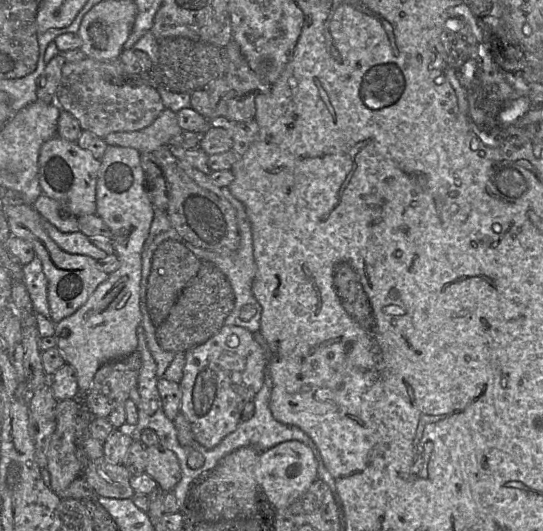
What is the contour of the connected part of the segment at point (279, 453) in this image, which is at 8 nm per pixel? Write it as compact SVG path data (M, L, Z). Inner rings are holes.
M291 440L282 442L261 452L261 456L255 467L254 475L260 491L276 510L288 507L296 499L301 497L309 486L314 483L318 475L318 478L329 486L338 507L338 515L340 514L342 504L332 475L324 467L318 450L312 450L300 441Z

